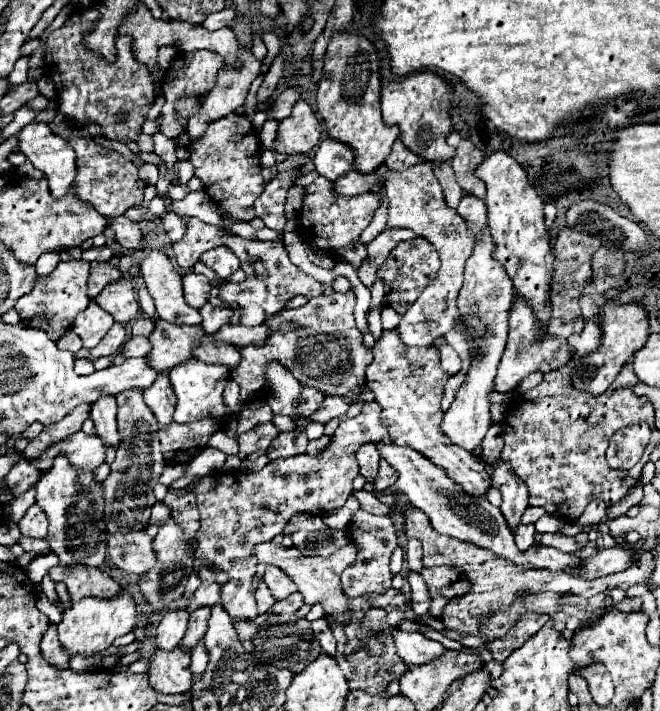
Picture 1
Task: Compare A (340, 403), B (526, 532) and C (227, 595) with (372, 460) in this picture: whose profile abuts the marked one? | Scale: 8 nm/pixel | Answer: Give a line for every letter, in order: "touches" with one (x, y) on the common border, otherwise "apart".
A: apart
B: apart
C: touches (357, 451)

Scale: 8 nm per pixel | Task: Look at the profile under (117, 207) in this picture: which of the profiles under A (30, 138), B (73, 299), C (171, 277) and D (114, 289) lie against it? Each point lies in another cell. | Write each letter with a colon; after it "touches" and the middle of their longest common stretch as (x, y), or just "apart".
A: touches (76, 165)
B: apart
C: apart
D: apart

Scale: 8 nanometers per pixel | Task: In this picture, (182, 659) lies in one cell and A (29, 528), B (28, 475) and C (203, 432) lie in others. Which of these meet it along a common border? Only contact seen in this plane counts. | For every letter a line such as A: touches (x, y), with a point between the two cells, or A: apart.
A: apart
B: apart
C: apart

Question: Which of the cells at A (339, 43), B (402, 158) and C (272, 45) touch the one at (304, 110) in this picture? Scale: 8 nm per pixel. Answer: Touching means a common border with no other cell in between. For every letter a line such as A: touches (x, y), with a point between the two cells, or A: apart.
A: touches (318, 117)
B: apart
C: apart

